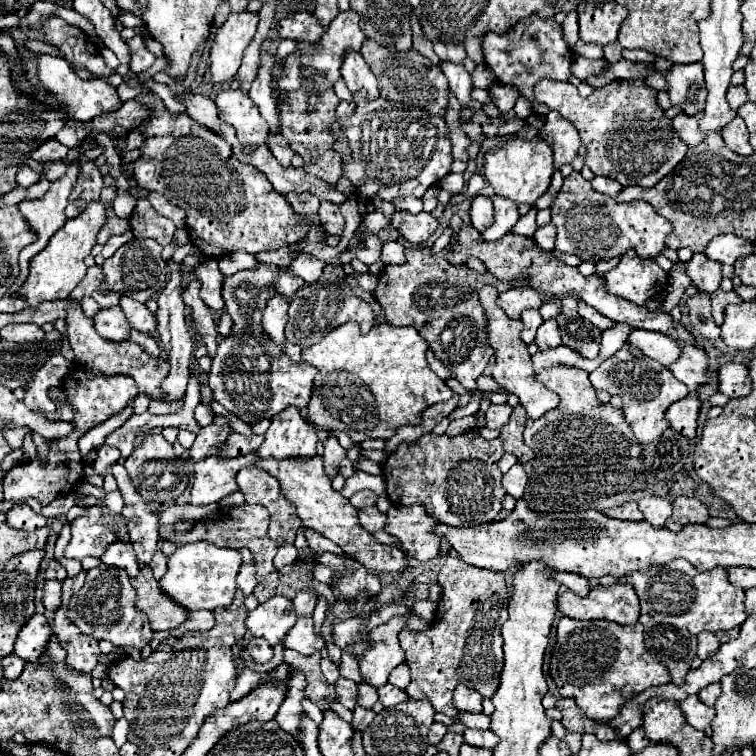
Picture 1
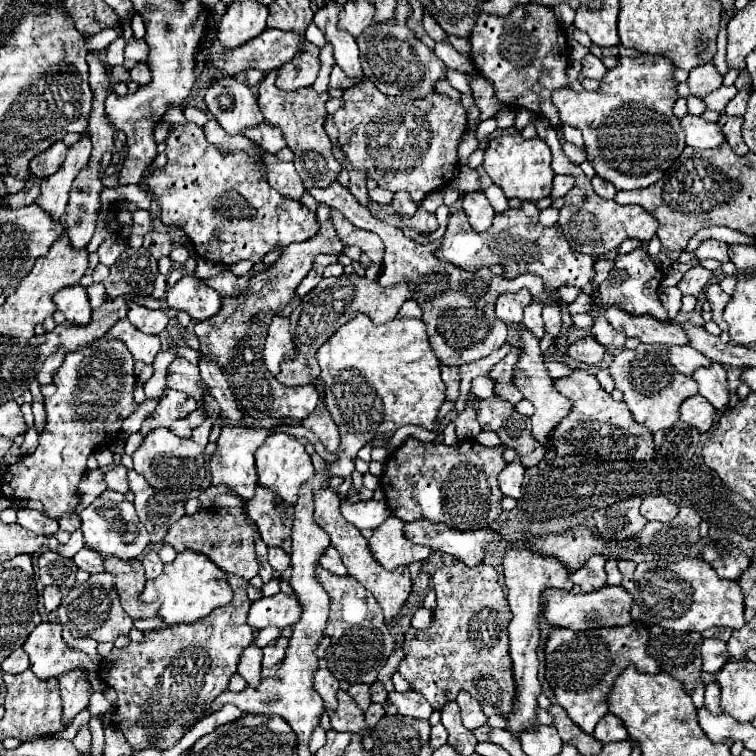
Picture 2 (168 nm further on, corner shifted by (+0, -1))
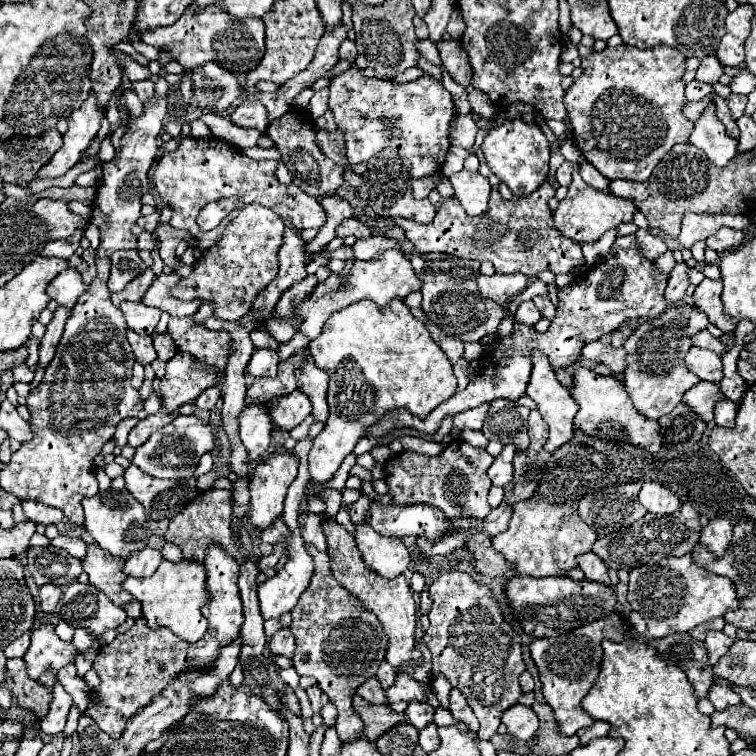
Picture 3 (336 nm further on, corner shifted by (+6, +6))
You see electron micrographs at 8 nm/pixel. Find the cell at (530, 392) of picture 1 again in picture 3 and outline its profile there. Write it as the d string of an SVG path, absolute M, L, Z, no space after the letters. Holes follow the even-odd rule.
M542 352L532 354L532 376L530 376L530 382L526 388L526 396L530 396L536 402L540 416L548 424L548 440L544 442L544 448L548 452L554 452L558 446L566 444L574 436L574 422L572 420L578 412L578 404L570 396L570 390L556 380L554 370L550 368L550 362L546 360L546 356Z

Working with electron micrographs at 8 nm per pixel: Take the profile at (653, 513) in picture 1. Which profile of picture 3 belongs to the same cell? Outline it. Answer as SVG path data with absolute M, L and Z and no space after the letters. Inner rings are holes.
M644 482L638 500L648 512L654 514L672 514L680 508L680 500L658 482Z

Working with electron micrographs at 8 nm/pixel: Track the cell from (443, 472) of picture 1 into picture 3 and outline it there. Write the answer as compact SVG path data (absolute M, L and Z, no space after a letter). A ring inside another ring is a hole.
M452 440L438 456L400 452L384 466L384 478L392 504L430 504L440 508L446 518L484 518L490 512L486 502L492 486L486 470L494 458L484 448L474 448L464 440Z

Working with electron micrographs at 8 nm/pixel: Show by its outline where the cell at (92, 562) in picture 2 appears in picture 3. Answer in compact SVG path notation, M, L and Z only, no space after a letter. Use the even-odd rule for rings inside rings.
M58 534L50 544L52 546L58 546L58 548L64 548L66 552L70 552L72 556L76 556L80 560L86 556L86 542L80 540L80 538L70 538L70 536Z

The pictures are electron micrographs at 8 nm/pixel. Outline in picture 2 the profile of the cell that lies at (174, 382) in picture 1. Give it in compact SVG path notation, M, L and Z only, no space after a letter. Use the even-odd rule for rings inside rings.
M165 388L162 395L162 401L160 401L158 407L154 409L154 413L142 423L140 433L146 437L152 429L170 427L176 419L188 417L196 407L198 407L196 399L188 397L184 392Z

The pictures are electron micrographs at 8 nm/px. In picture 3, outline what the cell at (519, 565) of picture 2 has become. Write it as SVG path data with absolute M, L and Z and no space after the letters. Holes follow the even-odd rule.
M544 498L516 502L506 532L492 538L492 546L500 552L516 576L566 576L576 568L576 558L590 552L596 542L594 530L566 504L550 504Z

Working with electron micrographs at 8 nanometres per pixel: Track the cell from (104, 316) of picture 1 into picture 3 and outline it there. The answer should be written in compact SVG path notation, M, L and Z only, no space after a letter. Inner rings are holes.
M128 330L126 336L128 336L128 342L136 356L136 362L146 366L156 358L156 350L152 346L152 336L142 336L142 334L136 334L134 330Z

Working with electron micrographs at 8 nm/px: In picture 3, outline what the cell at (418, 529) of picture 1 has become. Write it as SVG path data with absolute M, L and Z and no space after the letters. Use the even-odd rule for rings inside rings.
M368 524L358 526L354 538L366 566L384 578L394 578L402 574L412 560L406 544L400 538L380 536Z

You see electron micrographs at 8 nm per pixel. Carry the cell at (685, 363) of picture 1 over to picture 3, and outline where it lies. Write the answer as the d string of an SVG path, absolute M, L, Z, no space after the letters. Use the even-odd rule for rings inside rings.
M730 398L718 400L718 404L714 406L714 420L716 420L718 426L724 426L724 428L734 426L734 420L736 420L736 404Z

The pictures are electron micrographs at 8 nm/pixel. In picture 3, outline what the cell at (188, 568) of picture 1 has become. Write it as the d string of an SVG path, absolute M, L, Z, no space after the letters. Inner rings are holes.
M188 558L182 562L164 560L150 578L126 578L122 586L142 604L142 614L150 628L168 626L186 642L198 642L204 636L208 620L202 616L202 606L210 600L210 592L206 590L206 568L202 562Z

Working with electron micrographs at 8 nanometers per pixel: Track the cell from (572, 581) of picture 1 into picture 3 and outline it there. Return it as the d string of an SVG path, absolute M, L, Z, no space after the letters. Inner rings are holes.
M586 552L584 556L580 556L580 558L578 558L578 566L582 568L586 580L610 584L610 578L608 578L608 566L606 566L606 564L600 560L600 556L596 556L594 552Z

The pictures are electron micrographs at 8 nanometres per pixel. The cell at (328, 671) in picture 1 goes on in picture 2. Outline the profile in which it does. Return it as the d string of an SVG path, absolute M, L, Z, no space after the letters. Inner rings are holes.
M318 669L314 673L314 691L320 693L320 697L324 699L324 707L326 711L336 709L336 693L340 689L338 679L328 671L328 669Z

